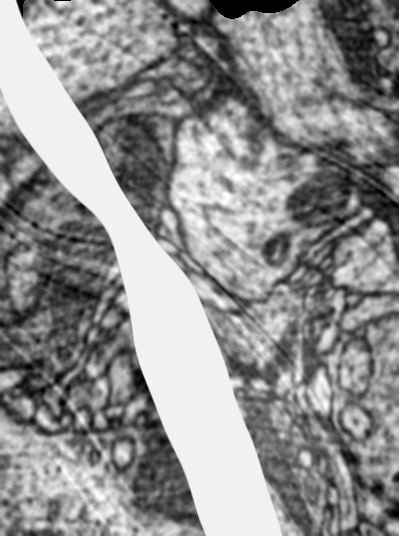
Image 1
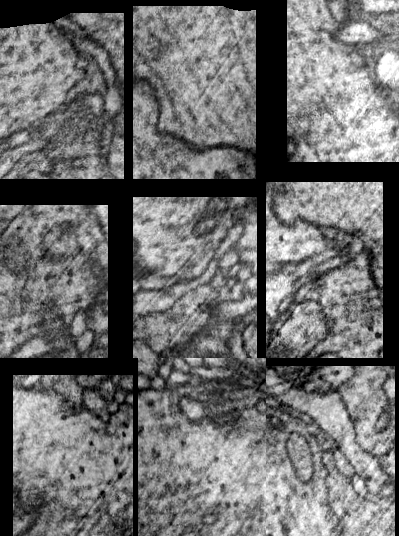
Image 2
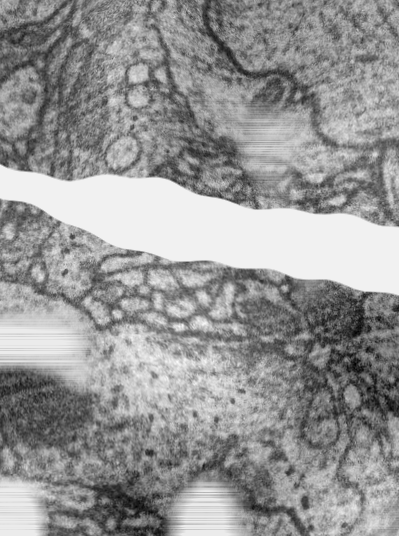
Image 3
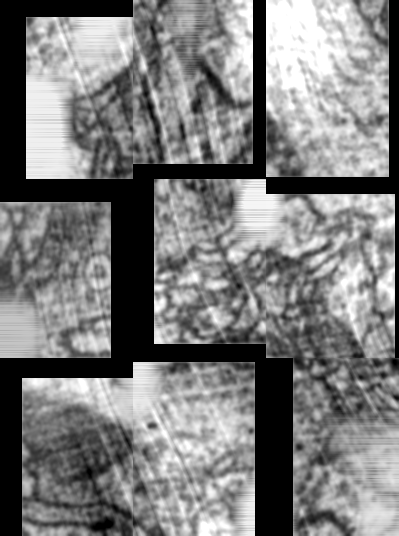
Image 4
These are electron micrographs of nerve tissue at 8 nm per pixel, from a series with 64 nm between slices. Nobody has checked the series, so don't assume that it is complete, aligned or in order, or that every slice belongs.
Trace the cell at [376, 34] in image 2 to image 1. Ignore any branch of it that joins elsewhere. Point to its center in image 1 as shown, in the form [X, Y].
[387, 104]

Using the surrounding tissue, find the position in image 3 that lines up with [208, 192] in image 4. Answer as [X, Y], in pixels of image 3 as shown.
[191, 114]

